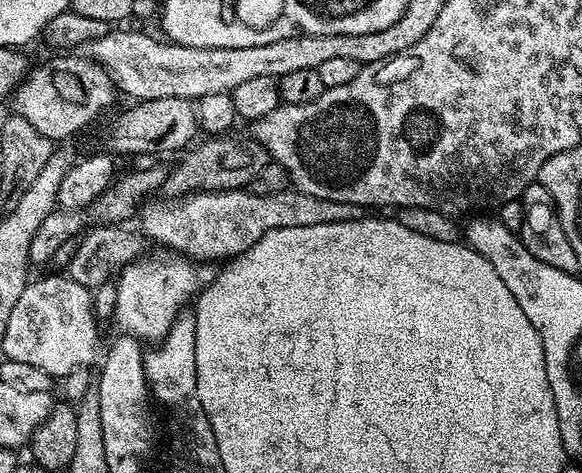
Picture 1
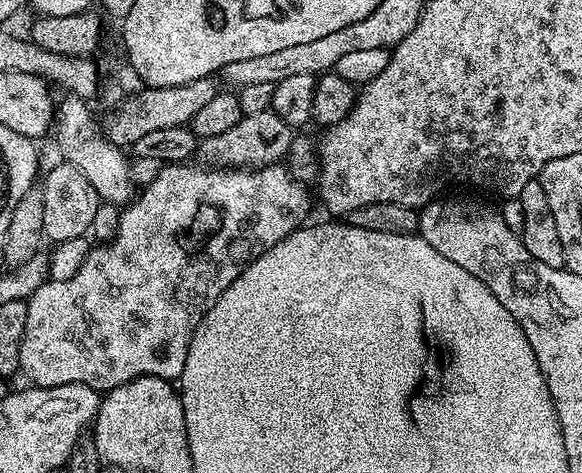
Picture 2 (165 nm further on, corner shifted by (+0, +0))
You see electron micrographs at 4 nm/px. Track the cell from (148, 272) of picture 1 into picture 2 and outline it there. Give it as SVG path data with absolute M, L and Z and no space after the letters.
M191 163L166 164L161 172L149 185L141 187L138 198L133 199L120 213L117 232L111 241L101 243L93 247L88 257L82 262L78 274L74 278L66 278L66 282L48 280L34 294L28 297L26 303L26 330L22 334L22 350L20 351L20 372L25 376L29 385L37 388L53 388L54 386L66 386L67 384L81 384L92 388L96 392L106 394L126 382L130 382L135 376L153 376L169 382L179 381L182 374L182 366L186 366L186 354L190 346L190 338L194 330L198 330L198 322L218 302L222 290L246 270L250 262L254 262L270 246L278 246L282 238L286 238L291 232L296 231L309 219L308 211L312 208L312 200L308 197L309 189L299 180L290 175L283 163L271 164L265 168L214 168L211 166L195 166Z

